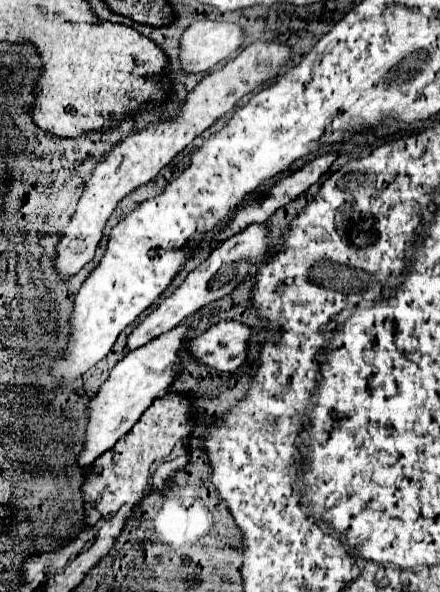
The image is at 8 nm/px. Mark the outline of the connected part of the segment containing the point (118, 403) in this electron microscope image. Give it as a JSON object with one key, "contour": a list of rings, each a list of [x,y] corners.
{"contour":[[[180,324],[178,328],[158,336],[158,340],[150,340],[150,344],[126,354],[108,374],[106,382],[96,390],[92,398],[88,398],[88,424],[84,434],[84,450],[76,456],[76,464],[80,468],[90,466],[100,454],[116,444],[120,436],[130,432],[130,428],[140,420],[142,412],[150,408],[154,398],[178,376],[178,350],[188,340],[190,326]]]}

